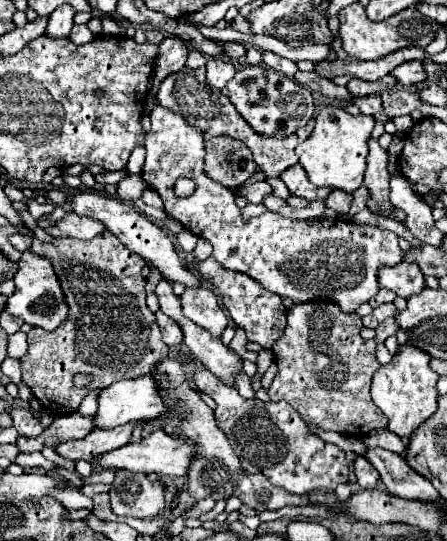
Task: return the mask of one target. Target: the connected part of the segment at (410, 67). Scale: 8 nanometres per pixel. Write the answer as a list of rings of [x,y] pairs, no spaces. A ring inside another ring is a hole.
[[[412,60],[412,62],[404,62],[402,66],[398,66],[394,72],[392,72],[394,78],[398,78],[398,82],[402,86],[410,86],[414,82],[422,82],[426,80],[426,70],[422,66],[420,60]]]

